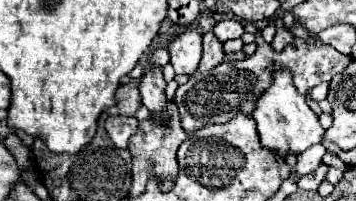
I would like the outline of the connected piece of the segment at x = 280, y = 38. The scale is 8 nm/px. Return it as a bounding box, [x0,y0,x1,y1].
[272,17,296,51]

